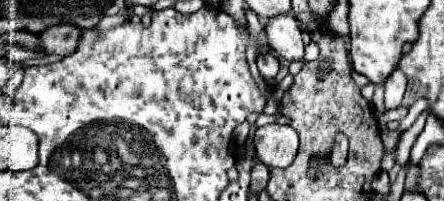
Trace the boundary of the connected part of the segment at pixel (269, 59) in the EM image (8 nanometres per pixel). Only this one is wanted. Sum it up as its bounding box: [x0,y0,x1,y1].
[257,53,279,83]

